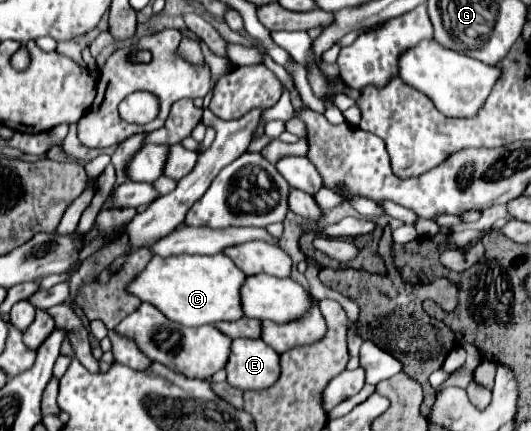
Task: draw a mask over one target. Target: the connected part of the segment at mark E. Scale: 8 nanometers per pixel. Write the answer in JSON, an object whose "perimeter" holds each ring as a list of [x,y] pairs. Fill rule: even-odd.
{"perimeter":[[[233,340],[225,366],[227,384],[247,392],[265,390],[279,380],[279,356],[263,340]]]}

